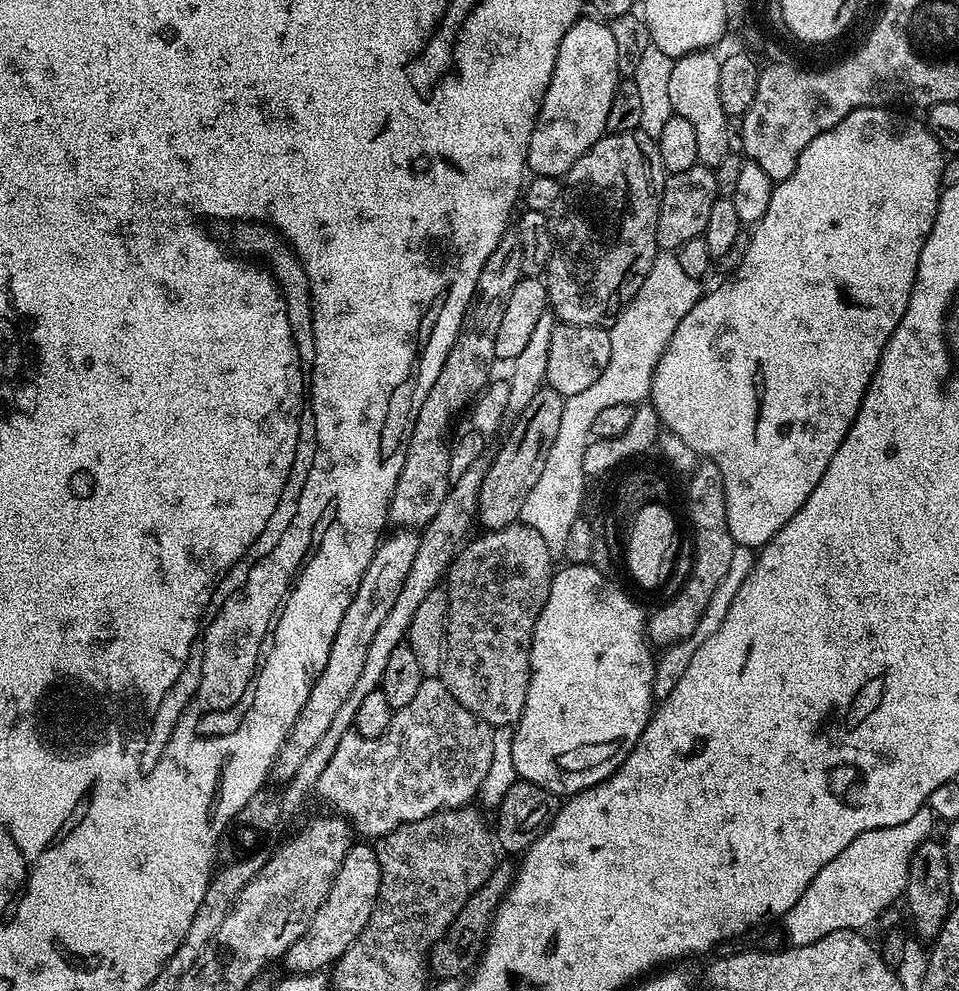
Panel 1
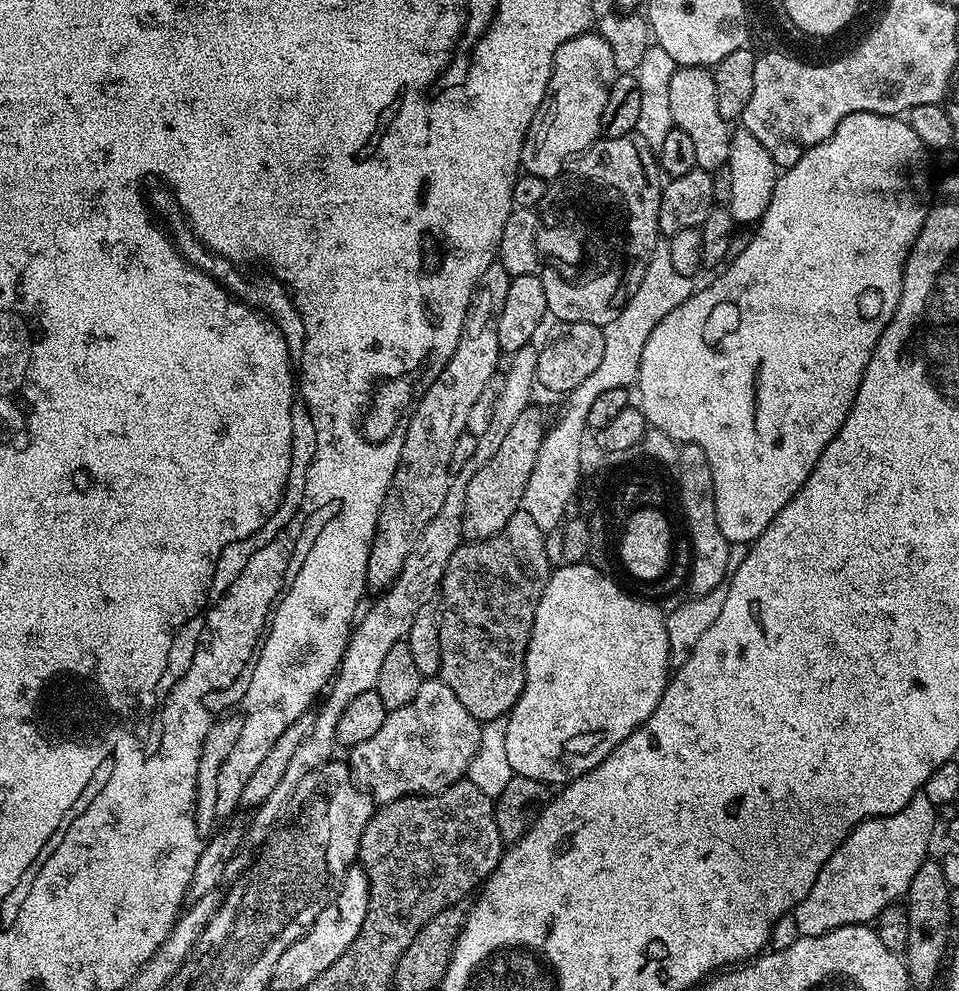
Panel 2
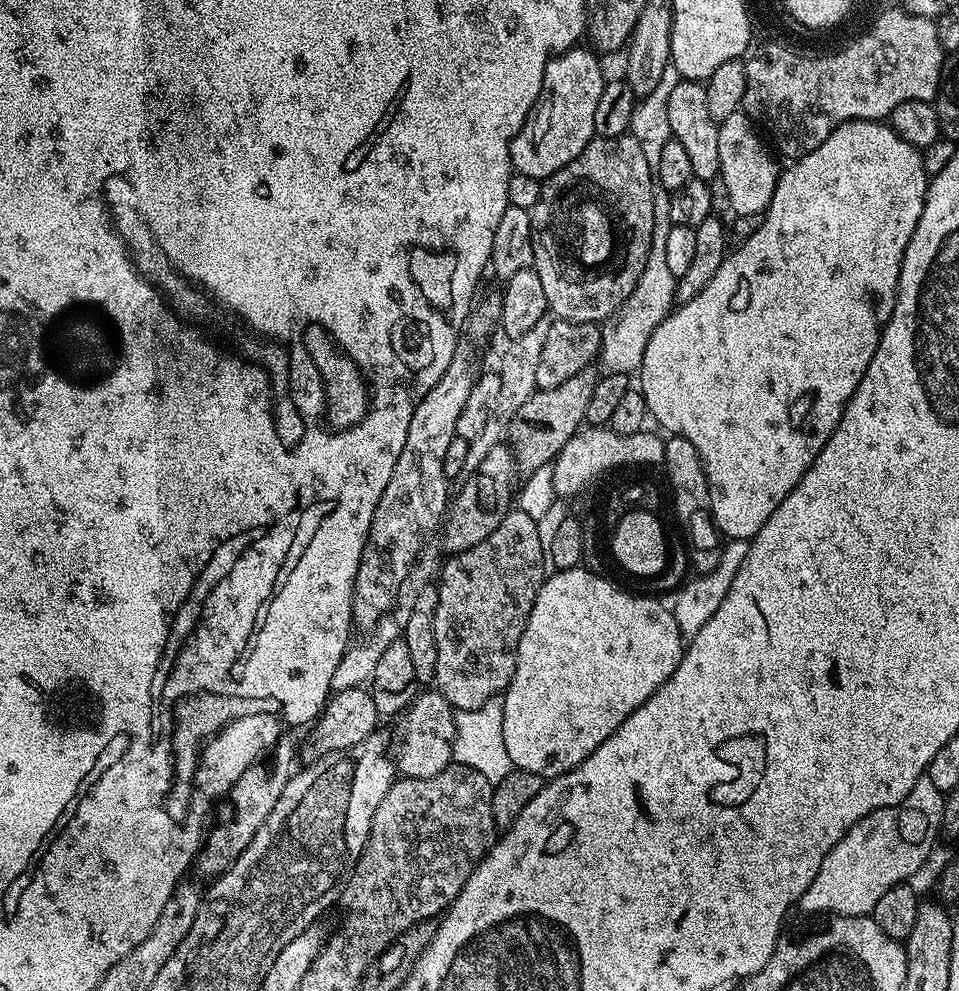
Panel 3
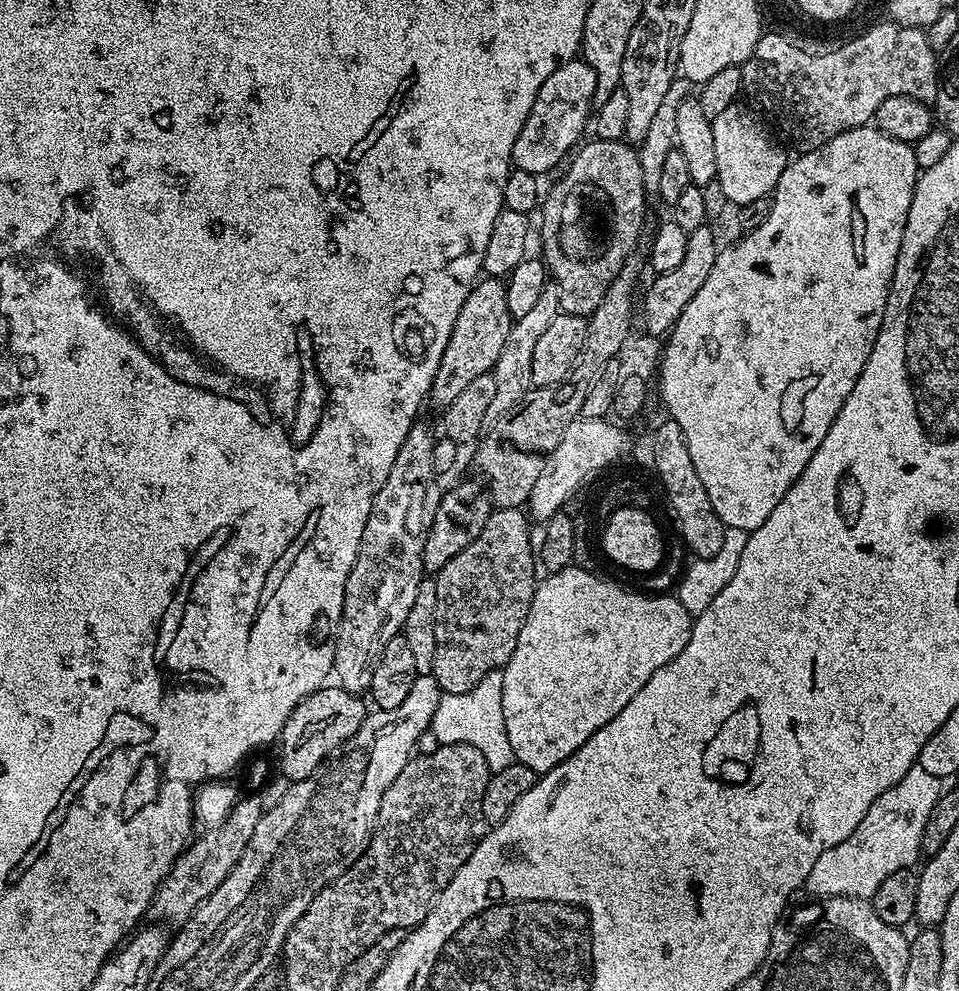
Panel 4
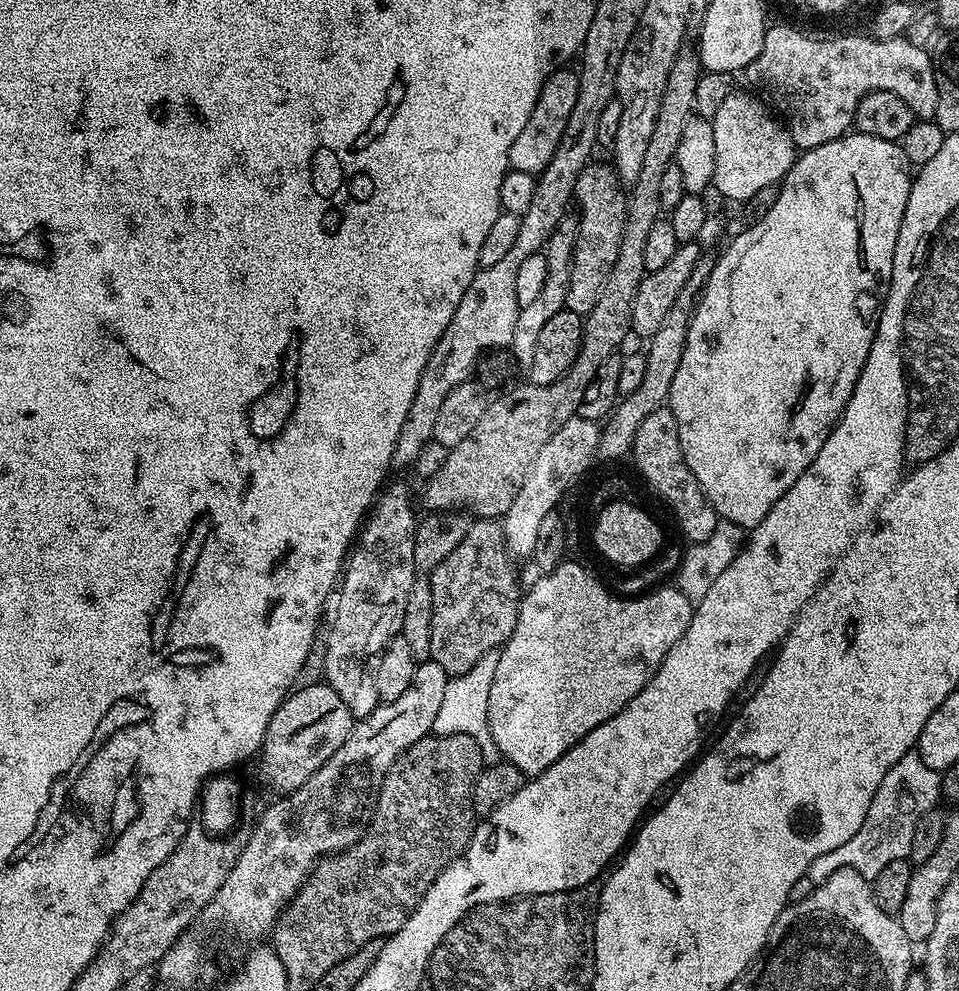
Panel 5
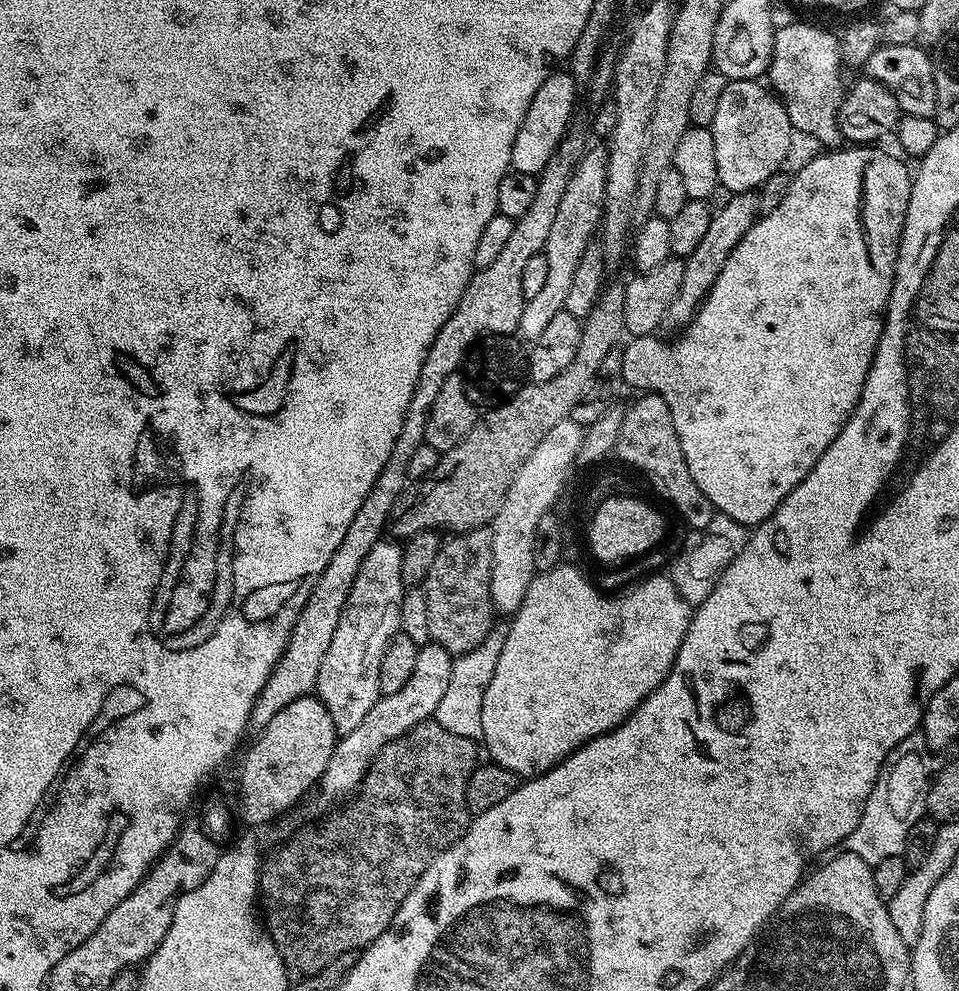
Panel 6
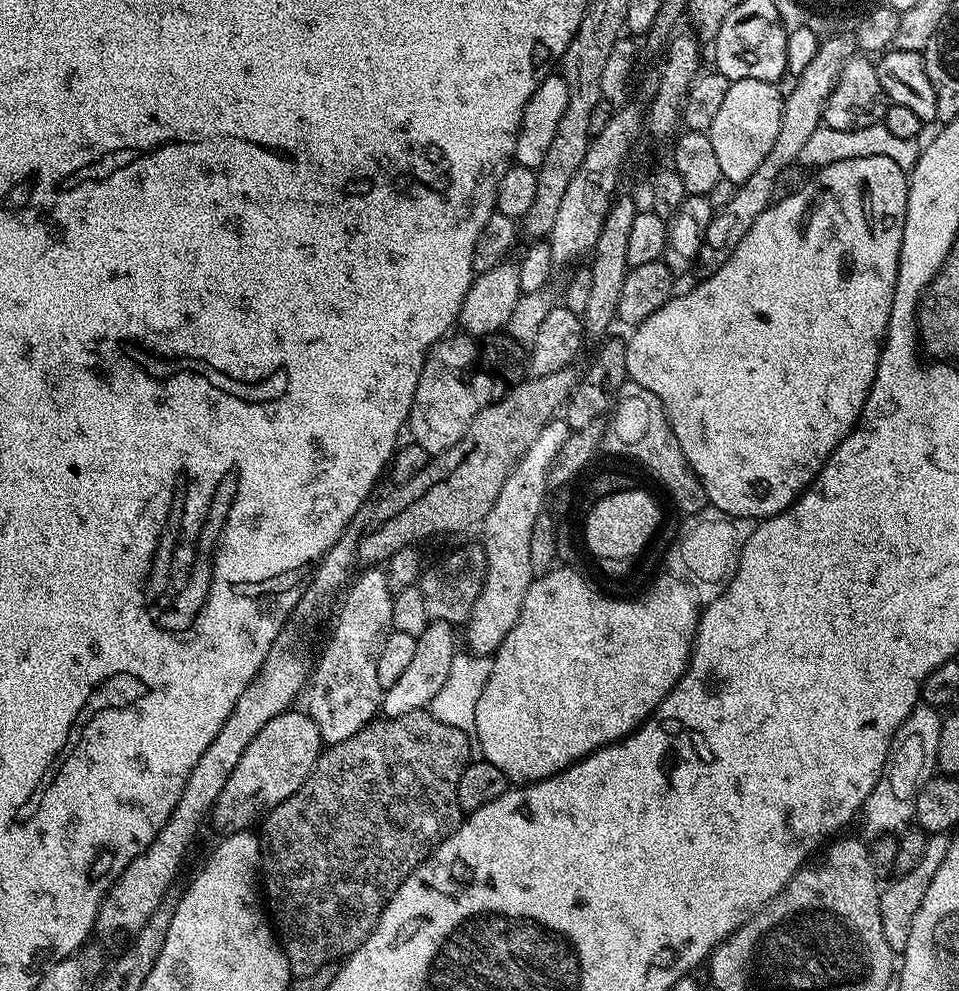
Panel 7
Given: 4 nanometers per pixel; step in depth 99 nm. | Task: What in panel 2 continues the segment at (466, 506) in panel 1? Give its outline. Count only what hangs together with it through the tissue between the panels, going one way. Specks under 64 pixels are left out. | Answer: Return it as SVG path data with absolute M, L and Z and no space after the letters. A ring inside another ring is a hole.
M535 343L522 346L522 350L511 353L509 360L512 361L509 362L508 368L506 364L504 372L504 389L502 394L498 394L498 402L494 402L494 415L490 418L490 426L486 434L476 438L478 446L474 450L474 458L469 458L466 466L462 466L462 470L451 477L446 498L438 514L430 518L430 526L422 530L418 542L414 542L414 550L406 554L406 562L391 588L381 595L384 597L365 616L363 613L355 621L340 668L332 683L328 685L326 695L319 701L320 712L315 713L314 726L310 726L310 734L302 738L302 746L297 747L296 753L290 757L290 762L282 773L282 779L286 784L292 784L294 776L306 778L310 770L318 770L318 766L329 763L335 757L332 755L335 754L336 748L338 749L336 738L338 722L342 722L342 714L345 713L346 706L350 706L350 702L354 702L358 694L366 694L375 689L378 673L382 670L382 661L386 659L387 652L398 641L408 639L408 631L418 610L422 610L422 606L433 603L440 584L444 581L450 557L464 540L462 518L466 510L466 490L470 486L470 481L474 479L474 474L478 474L478 470L482 470L482 466L486 466L486 462L490 462L490 458L494 458L494 454L498 454L498 446L502 446L502 438L506 438L506 430L510 430L510 426L514 426L515 420L518 419L518 414L522 414L522 410L526 410L533 403L532 391L537 391L538 388L536 371L539 353L539 347Z

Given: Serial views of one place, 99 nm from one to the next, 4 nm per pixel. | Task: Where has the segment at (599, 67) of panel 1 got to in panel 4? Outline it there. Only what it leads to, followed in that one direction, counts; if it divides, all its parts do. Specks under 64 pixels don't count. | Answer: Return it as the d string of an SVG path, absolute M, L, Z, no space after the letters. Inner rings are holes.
M577 58L559 64L554 74L550 74L550 78L542 82L542 90L538 90L538 98L534 98L530 118L526 118L526 126L522 126L522 134L518 134L518 142L514 142L513 165L537 174L548 172L551 168L559 169L569 153L581 143L580 135L583 134L584 127L587 124L589 127L590 113L594 108L592 91L595 85L594 70L590 70L584 59Z

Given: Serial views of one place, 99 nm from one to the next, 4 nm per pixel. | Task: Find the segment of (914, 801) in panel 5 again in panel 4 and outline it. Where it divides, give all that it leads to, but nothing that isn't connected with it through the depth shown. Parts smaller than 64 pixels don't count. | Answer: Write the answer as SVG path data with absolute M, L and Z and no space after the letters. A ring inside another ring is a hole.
M920 767L906 770L902 780L890 786L890 790L886 790L886 794L877 798L870 806L870 810L866 810L862 822L858 822L854 834L850 834L846 842L838 842L838 846L830 846L830 850L818 854L818 862L810 866L808 875L806 892L809 892L809 897L857 896L860 900L868 900L874 894L874 890L878 890L878 886L882 886L882 882L890 878L890 874L898 874L898 870L915 869L922 856L920 843L922 830L926 830L926 818L930 818L930 810L934 810L934 802L938 802L941 791L940 778Z

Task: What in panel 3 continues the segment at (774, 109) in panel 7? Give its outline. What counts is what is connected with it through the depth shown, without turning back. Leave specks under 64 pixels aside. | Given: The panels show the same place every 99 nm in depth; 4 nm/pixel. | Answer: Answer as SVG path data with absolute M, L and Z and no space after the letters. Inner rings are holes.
M744 110L731 112L719 117L716 125L718 175L726 182L726 190L730 194L730 209L736 216L764 213L774 198L774 190L781 173L781 169L776 168L776 156L772 153L771 146L756 129L757 121L747 114L749 115Z

